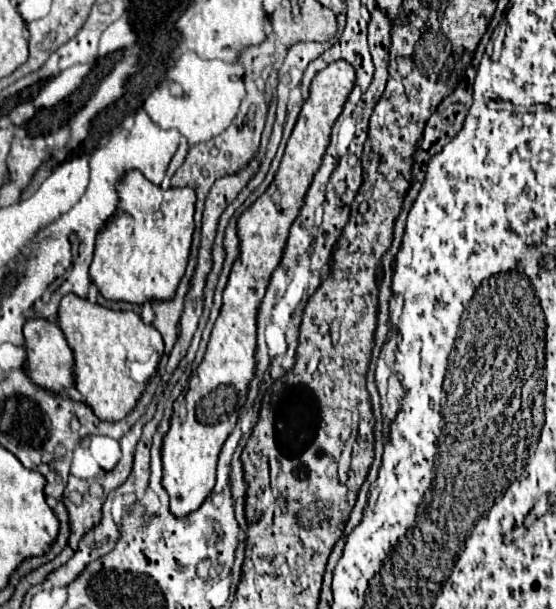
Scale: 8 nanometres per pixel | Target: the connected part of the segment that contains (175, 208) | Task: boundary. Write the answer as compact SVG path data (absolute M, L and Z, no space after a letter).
M132 170L122 178L118 194L120 194L118 212L114 214L114 220L98 234L94 262L90 266L92 282L98 286L100 294L106 300L130 302L130 304L144 304L148 300L168 302L174 298L176 288L188 264L188 254L194 234L196 192L192 188L162 190L160 186L150 184L138 170Z

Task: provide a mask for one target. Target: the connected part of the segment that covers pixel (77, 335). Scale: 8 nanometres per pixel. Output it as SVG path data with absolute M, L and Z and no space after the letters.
M66 294L62 298L58 322L68 346L74 350L76 388L86 398L92 412L104 422L118 422L126 418L146 390L146 384L138 384L130 378L130 368L126 366L126 342L140 342L140 336L154 336L156 342L162 342L160 332L154 326L144 324L134 312L114 312L76 294Z

